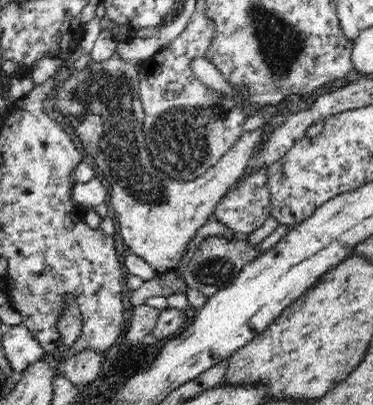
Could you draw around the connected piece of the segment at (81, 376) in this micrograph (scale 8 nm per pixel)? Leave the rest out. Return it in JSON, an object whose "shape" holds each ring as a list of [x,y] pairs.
{"shape":[[[85,349],[76,353],[69,359],[62,360],[63,375],[73,385],[88,385],[95,381],[101,369],[101,353],[95,353],[92,349]]]}

